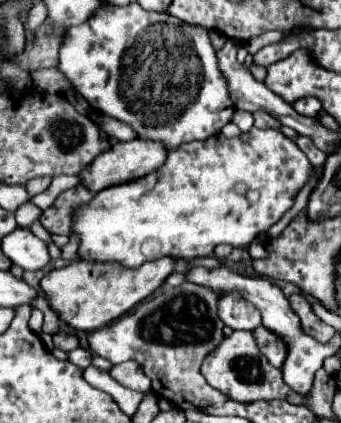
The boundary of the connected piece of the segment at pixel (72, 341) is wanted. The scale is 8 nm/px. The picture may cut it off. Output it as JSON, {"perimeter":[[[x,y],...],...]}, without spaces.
{"perimeter":[[[62,332],[54,334],[54,336],[52,336],[52,342],[54,342],[56,348],[60,348],[60,350],[64,350],[64,352],[70,352],[70,350],[74,350],[74,348],[80,346],[78,336],[74,336],[74,334],[62,334]]]}

